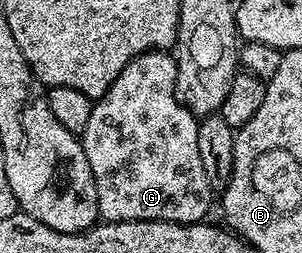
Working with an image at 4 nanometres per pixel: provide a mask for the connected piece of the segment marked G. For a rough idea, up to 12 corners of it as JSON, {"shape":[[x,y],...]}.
{"shape":[[174,54],[127,63],[81,140],[100,220],[201,223]]}

